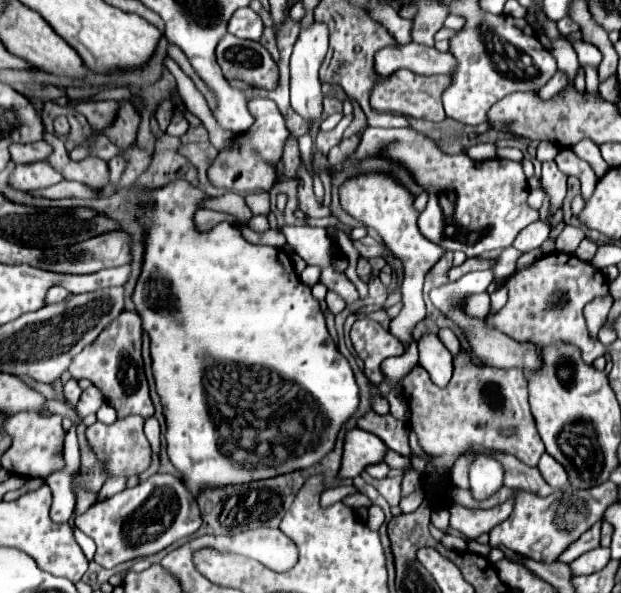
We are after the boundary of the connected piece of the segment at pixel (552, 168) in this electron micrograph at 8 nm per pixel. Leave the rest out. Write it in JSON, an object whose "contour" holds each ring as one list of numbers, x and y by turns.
{"contour":[[554,162,542,164,542,184,550,198,550,216,562,206,566,196,566,174,562,174]]}

